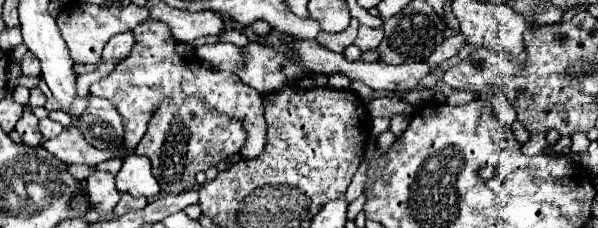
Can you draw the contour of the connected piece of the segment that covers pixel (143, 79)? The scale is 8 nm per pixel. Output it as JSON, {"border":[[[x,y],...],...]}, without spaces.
{"border":[[[147,19],[139,23],[133,29],[135,45],[129,57],[119,63],[107,77],[93,83],[89,87],[91,95],[111,99],[117,109],[121,109],[121,115],[125,119],[125,147],[135,149],[141,137],[145,135],[149,127],[149,119],[155,115],[157,107],[163,103],[163,99],[169,99],[173,105],[181,105],[189,97],[203,99],[207,111],[223,113],[231,119],[239,119],[245,127],[247,139],[239,151],[241,159],[255,159],[265,149],[265,135],[267,135],[267,123],[263,117],[263,97],[261,93],[253,91],[253,87],[247,87],[239,81],[239,77],[231,71],[215,71],[205,69],[197,59],[181,57],[175,53],[175,39],[161,21]]]}

